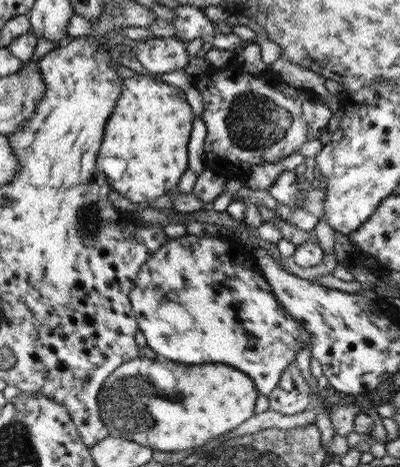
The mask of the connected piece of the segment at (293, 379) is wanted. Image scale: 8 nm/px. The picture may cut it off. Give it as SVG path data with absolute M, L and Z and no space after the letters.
M289 363L283 370L275 389L268 395L268 410L281 415L293 415L305 411L311 400L309 388L296 363Z

